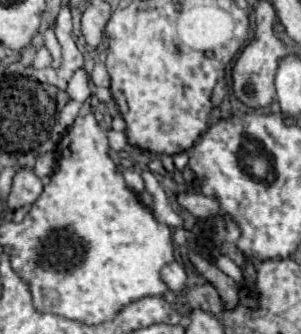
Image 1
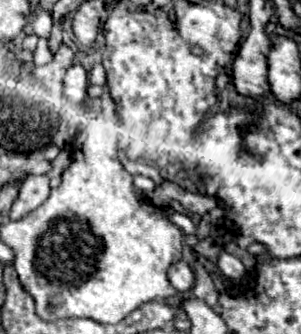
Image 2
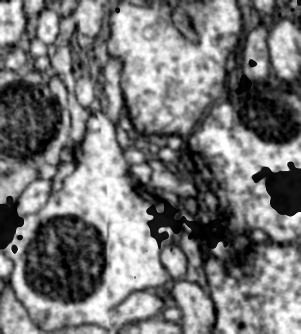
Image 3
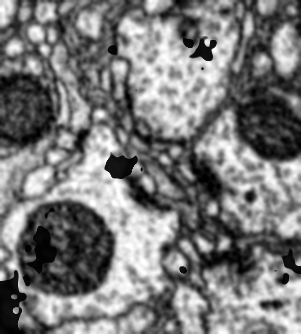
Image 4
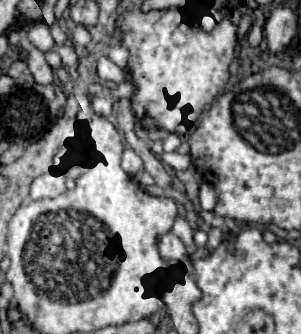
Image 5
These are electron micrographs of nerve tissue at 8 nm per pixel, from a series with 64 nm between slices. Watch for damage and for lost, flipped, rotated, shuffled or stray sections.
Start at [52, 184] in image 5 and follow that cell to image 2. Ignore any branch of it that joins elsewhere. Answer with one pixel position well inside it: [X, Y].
[33, 191]

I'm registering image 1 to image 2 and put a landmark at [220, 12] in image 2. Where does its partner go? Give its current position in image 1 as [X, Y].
[225, 14]

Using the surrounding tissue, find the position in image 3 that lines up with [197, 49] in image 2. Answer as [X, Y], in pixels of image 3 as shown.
[200, 41]

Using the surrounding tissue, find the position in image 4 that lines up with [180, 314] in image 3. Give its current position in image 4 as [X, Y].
[182, 324]

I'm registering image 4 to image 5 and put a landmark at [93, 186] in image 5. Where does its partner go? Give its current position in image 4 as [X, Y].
[89, 178]

